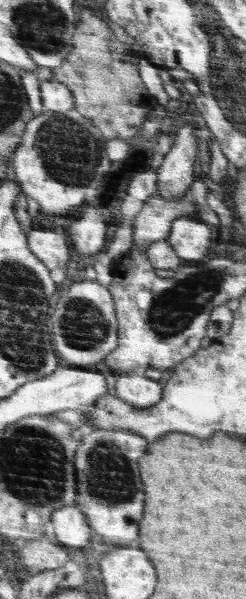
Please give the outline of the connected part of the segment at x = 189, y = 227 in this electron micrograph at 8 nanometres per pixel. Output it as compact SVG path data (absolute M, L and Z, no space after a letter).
M181 216L173 221L166 242L180 258L197 261L209 251L211 231L207 225Z

